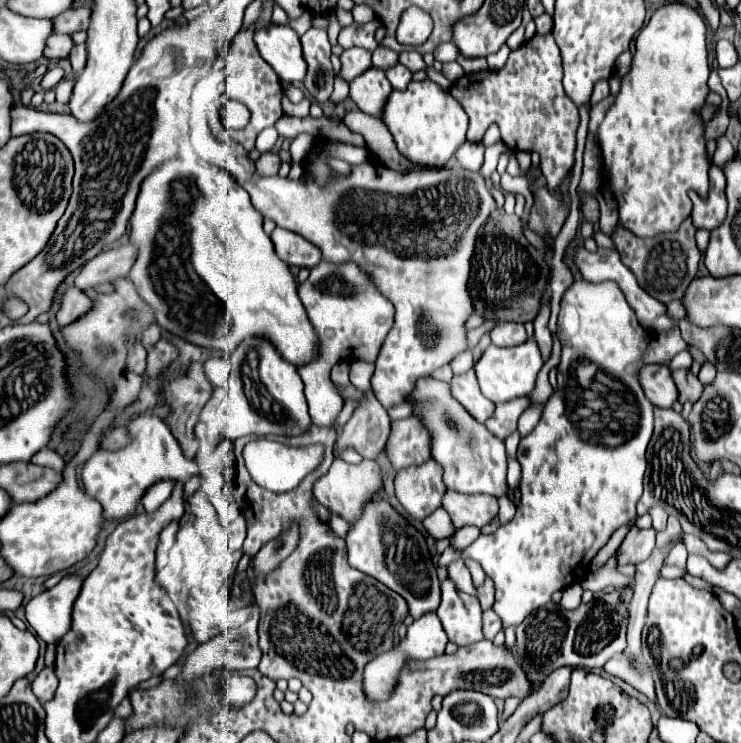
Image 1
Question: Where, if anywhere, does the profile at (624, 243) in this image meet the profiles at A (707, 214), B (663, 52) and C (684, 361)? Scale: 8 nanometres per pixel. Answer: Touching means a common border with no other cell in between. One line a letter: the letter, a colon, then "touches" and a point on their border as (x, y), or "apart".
A: touches (693, 224)
B: touches (653, 236)
C: apart

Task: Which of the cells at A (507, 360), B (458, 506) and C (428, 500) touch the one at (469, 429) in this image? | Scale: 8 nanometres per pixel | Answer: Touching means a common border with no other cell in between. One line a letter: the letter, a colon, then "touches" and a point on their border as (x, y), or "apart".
A: apart
B: touches (472, 494)
C: touches (442, 471)

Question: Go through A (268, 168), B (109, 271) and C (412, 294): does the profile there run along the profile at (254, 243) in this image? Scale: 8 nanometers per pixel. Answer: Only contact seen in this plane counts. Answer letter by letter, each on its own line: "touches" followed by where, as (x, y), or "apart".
A: apart
B: touches (136, 257)
C: touches (242, 188)

